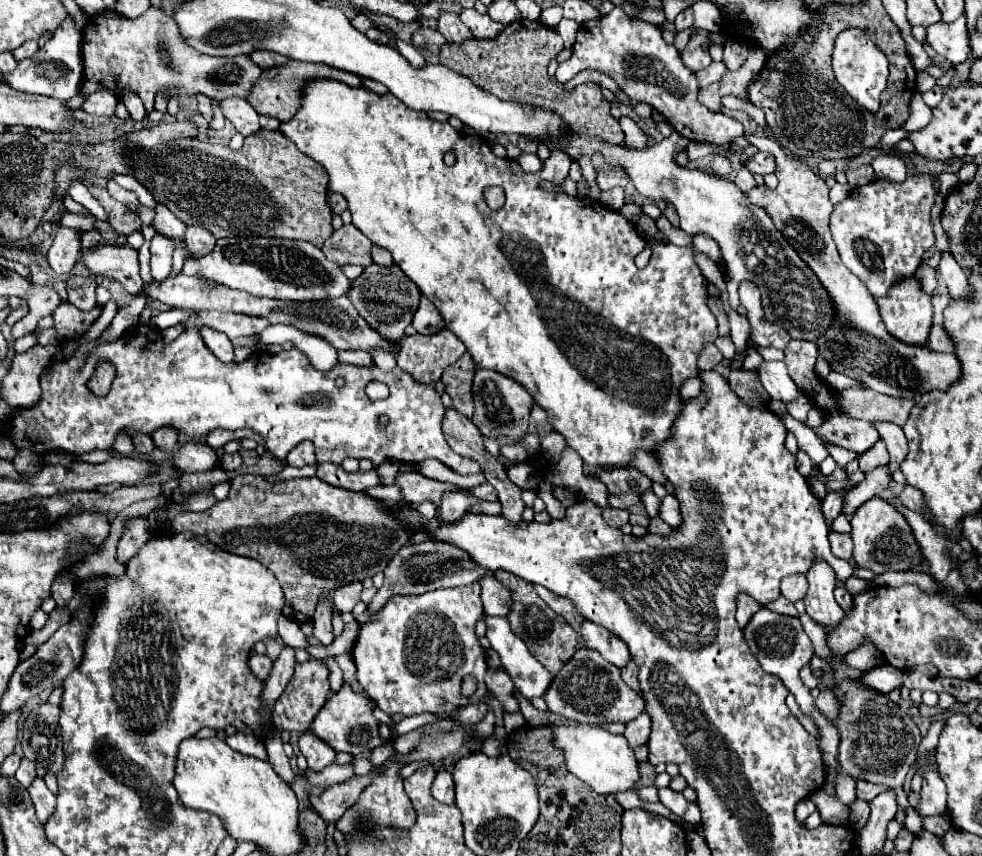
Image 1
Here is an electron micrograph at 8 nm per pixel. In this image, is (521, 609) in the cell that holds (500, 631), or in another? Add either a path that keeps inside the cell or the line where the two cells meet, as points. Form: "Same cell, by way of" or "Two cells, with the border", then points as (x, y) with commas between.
Two cells, with the border (508, 616), (511, 630), (522, 639), (526, 644), (527, 650), (555, 676)

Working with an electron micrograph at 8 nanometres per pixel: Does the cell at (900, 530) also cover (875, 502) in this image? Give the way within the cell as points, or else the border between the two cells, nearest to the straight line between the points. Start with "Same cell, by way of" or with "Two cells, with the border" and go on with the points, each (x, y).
Same cell, by way of (892, 515)

